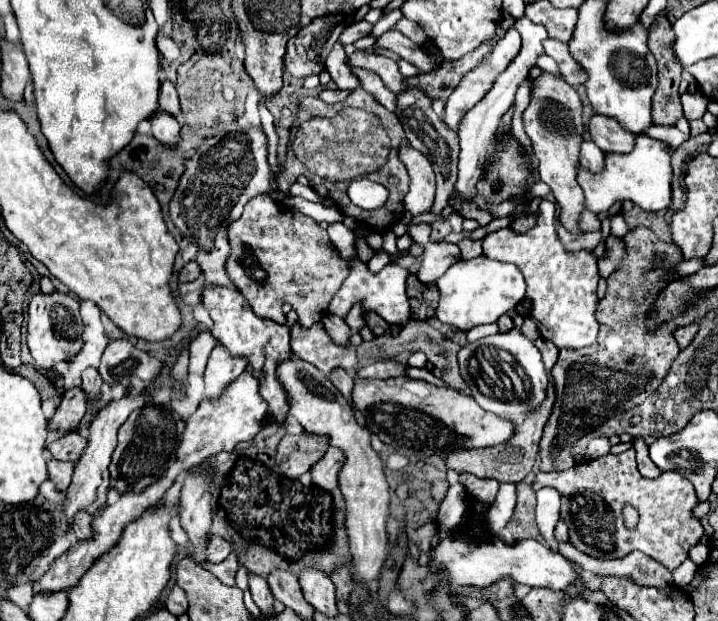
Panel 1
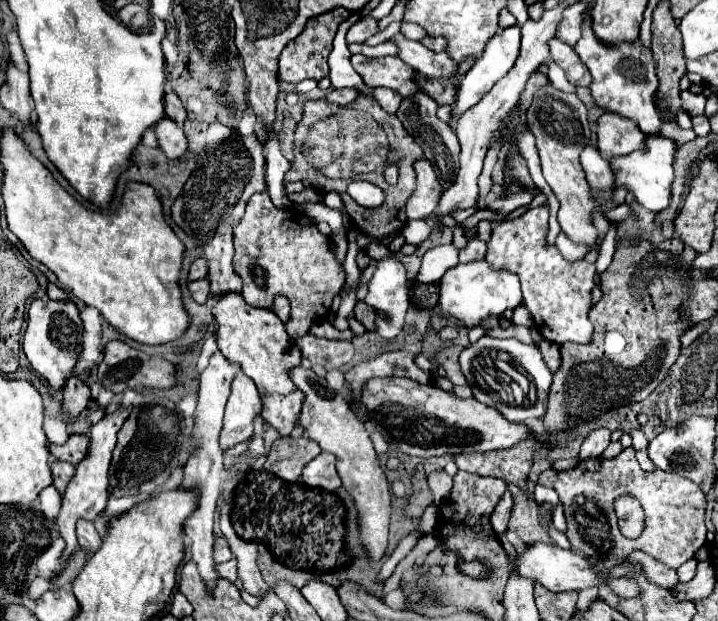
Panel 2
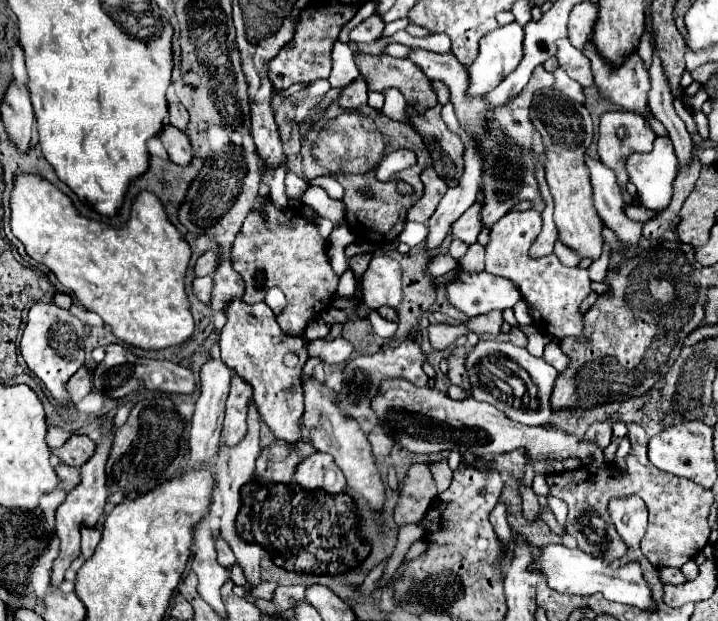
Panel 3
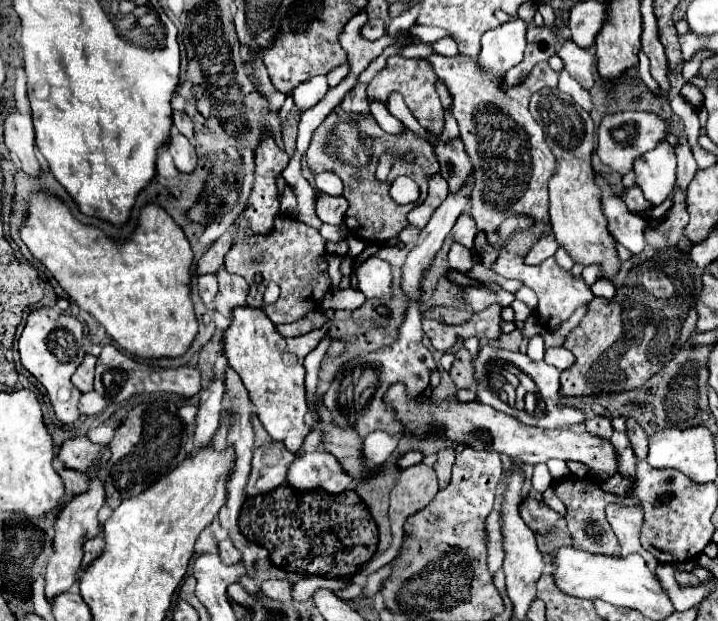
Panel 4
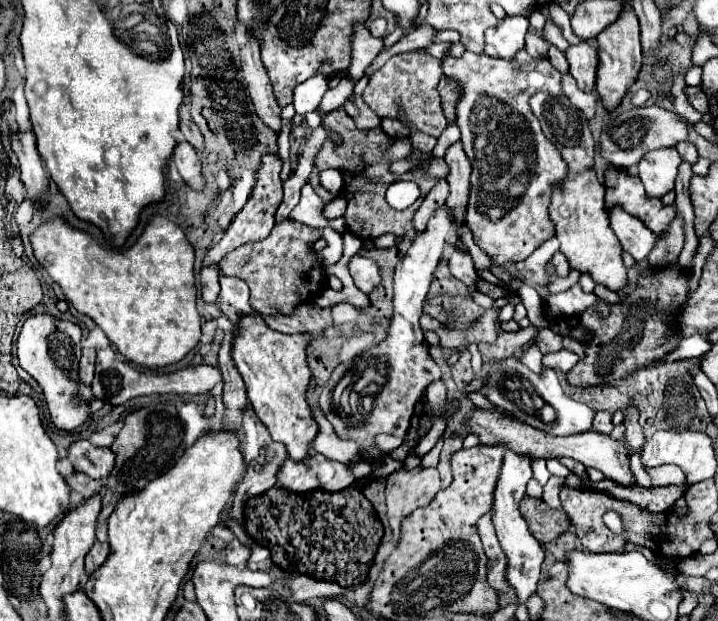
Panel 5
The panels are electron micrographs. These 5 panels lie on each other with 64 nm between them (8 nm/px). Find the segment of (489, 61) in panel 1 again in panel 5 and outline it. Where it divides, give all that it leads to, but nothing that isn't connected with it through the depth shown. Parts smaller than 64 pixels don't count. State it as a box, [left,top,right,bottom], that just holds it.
[484,16,528,60]

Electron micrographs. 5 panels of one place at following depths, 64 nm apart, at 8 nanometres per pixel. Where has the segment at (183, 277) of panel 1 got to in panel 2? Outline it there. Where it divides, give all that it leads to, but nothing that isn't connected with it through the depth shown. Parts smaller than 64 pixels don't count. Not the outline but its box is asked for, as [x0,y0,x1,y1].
[188,258,206,280]

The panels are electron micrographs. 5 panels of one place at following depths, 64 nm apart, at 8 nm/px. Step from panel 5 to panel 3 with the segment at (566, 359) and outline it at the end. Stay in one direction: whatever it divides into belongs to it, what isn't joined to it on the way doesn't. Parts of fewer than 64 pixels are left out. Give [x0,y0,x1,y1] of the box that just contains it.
[542,342,568,372]

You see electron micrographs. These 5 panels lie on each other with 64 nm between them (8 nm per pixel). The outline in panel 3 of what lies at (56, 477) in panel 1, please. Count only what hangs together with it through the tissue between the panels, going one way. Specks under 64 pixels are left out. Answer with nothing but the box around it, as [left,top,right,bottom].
[56,464,80,492]

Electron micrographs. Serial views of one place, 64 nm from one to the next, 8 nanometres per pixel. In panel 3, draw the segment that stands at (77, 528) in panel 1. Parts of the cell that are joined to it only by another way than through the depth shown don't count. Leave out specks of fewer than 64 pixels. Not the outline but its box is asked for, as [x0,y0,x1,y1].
[80,526,100,560]

